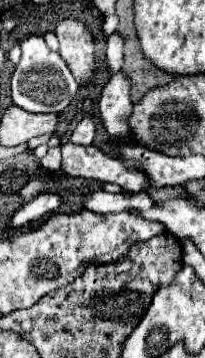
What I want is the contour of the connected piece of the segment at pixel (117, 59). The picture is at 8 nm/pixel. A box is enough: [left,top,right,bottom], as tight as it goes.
[107,31,125,73]

